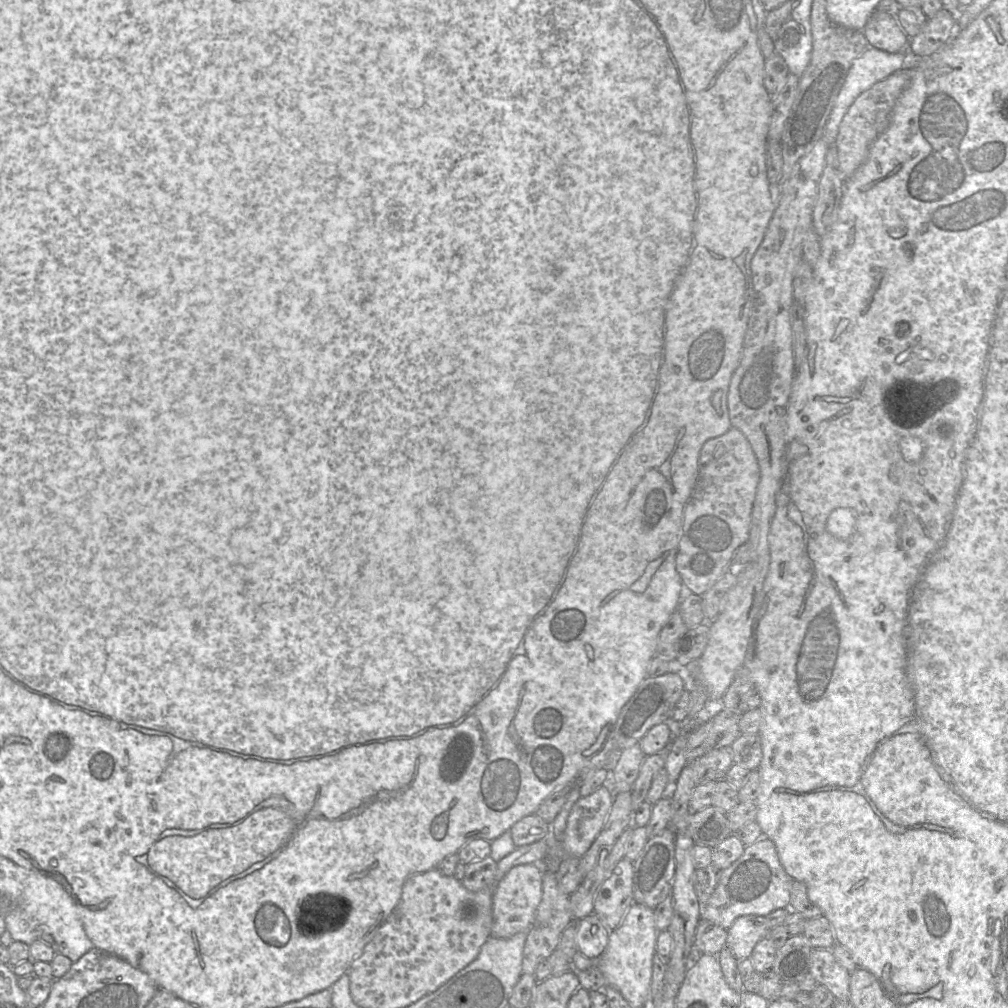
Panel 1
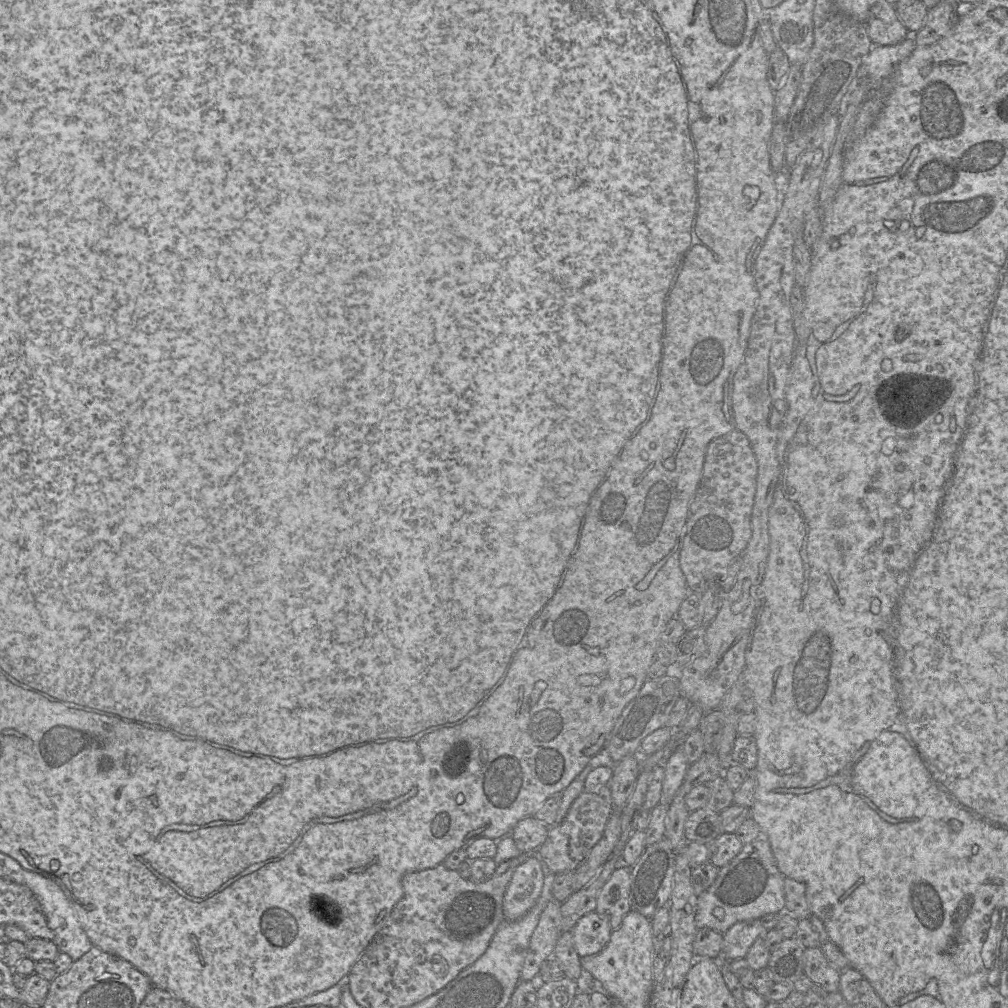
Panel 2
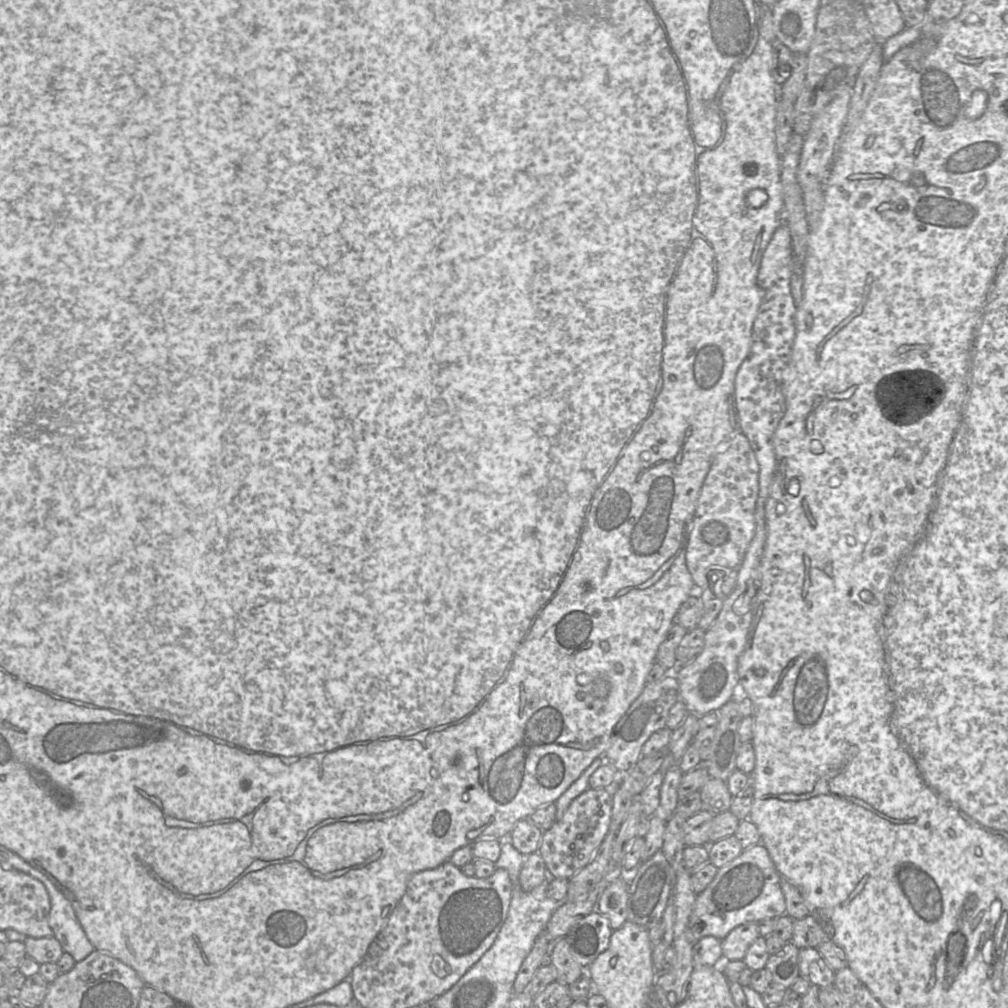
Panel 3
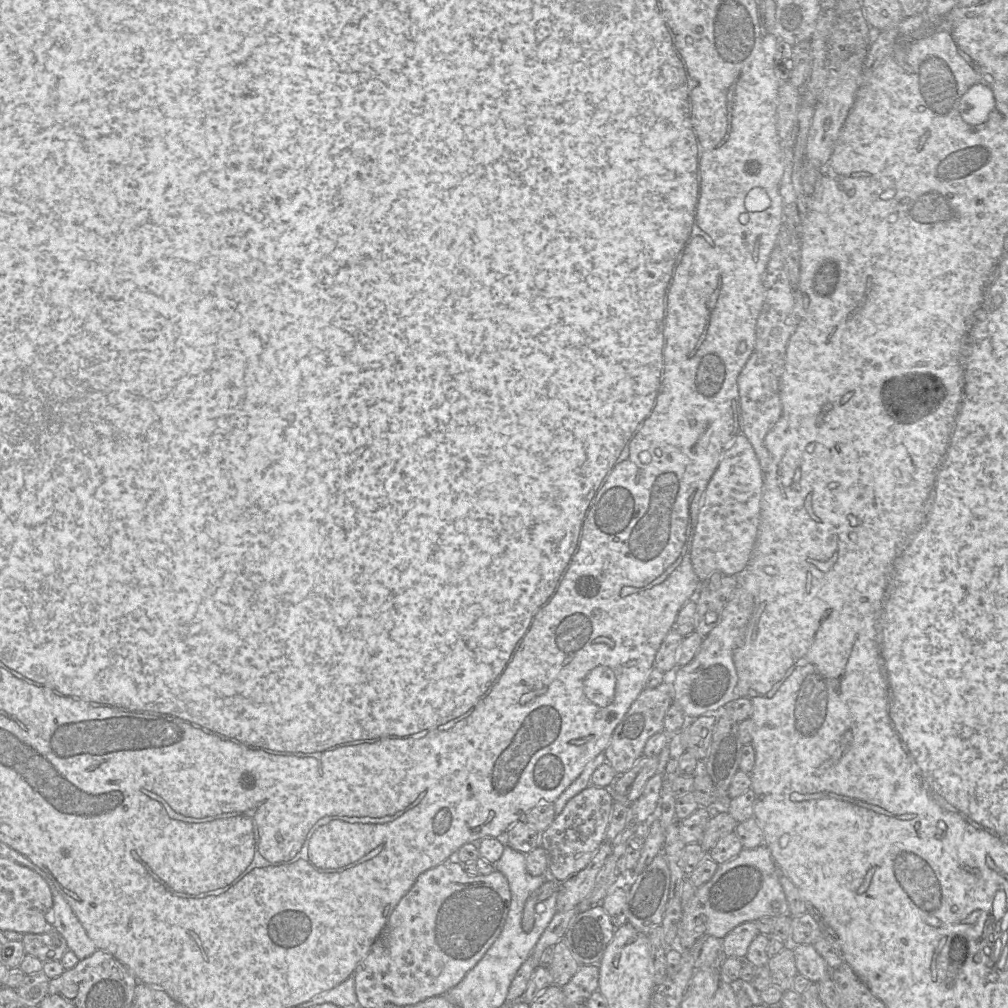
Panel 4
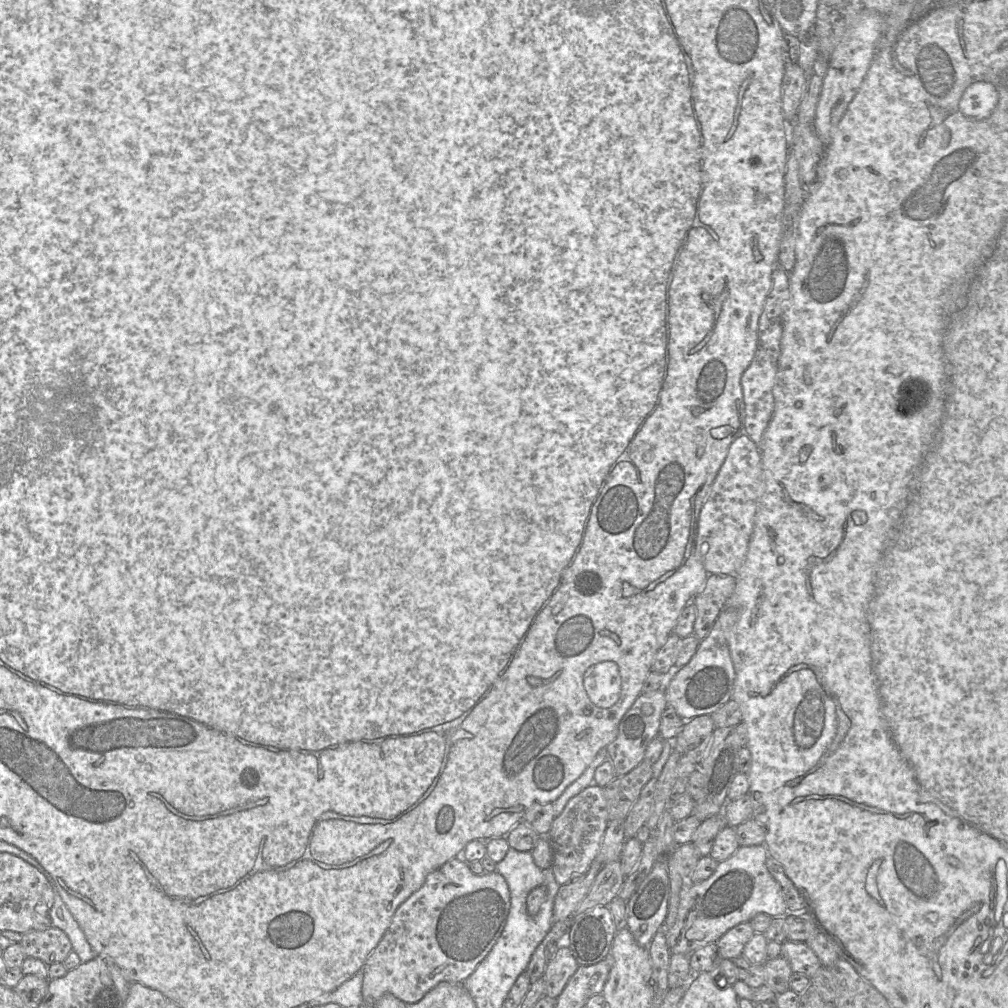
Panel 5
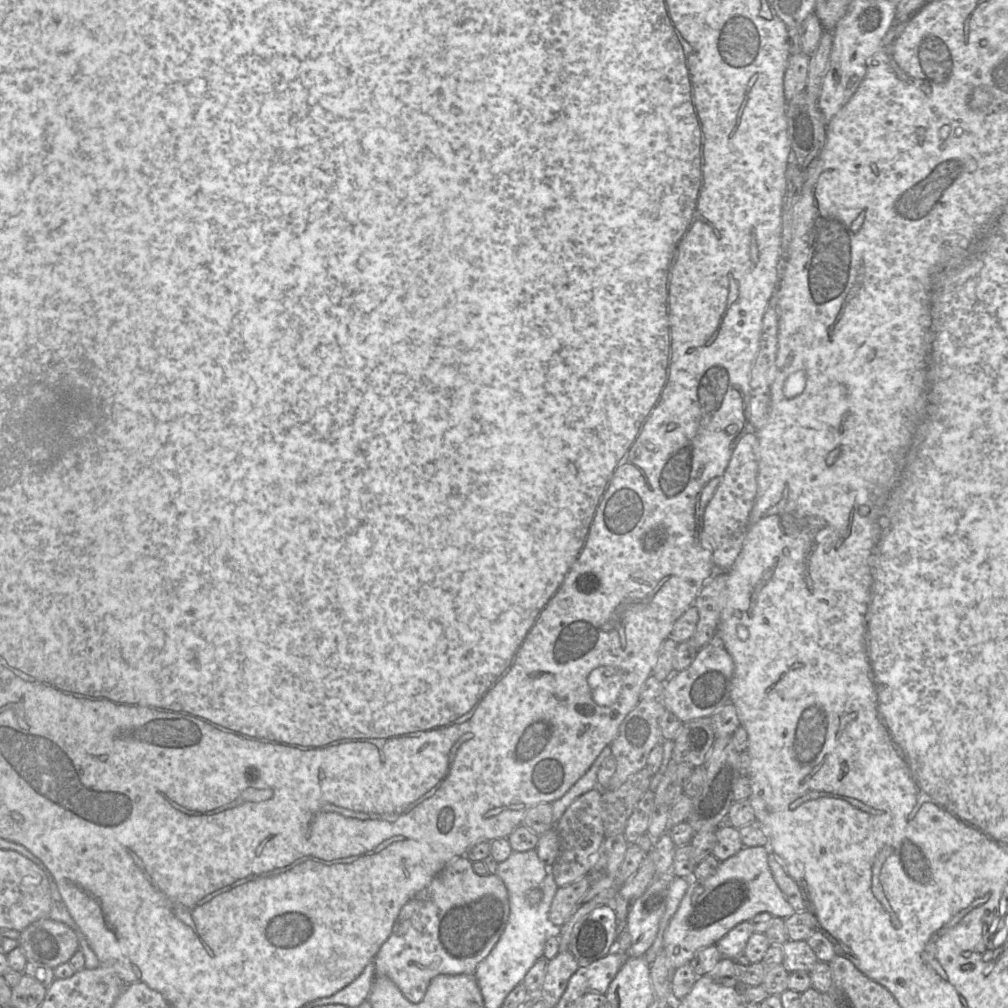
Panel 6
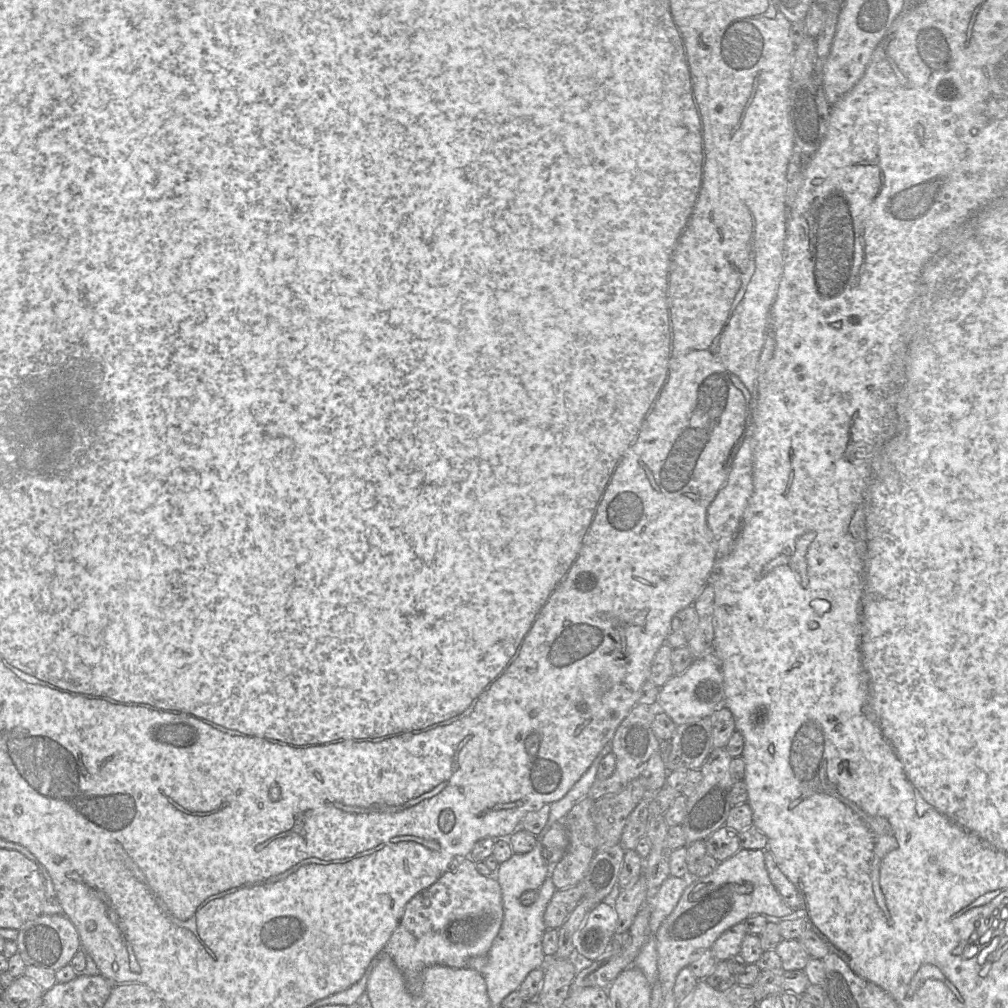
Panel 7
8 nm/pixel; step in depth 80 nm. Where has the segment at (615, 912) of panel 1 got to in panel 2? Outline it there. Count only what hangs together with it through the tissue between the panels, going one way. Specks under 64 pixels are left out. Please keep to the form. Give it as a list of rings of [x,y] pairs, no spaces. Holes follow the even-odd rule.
[[[620,864],[597,897],[595,911],[608,922],[612,930],[618,929],[624,916],[631,911],[631,867]]]

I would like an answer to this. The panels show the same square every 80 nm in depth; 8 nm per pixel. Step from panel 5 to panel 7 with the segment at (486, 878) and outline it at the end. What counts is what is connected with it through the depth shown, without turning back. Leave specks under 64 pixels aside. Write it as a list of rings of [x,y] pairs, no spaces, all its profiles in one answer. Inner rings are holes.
[[[470,857],[458,860],[452,865],[448,871],[446,871],[433,885],[429,888],[421,891],[414,896],[406,905],[403,916],[392,933],[390,940],[384,948],[386,952],[395,962],[397,967],[402,971],[406,978],[406,986],[409,993],[414,996],[420,996],[422,993],[422,972],[425,968],[433,965],[444,965],[451,968],[463,968],[466,967],[467,961],[473,957],[479,957],[487,955],[490,951],[492,944],[498,935],[504,917],[502,891],[499,882],[491,877],[482,876],[476,869],[475,863]]]

